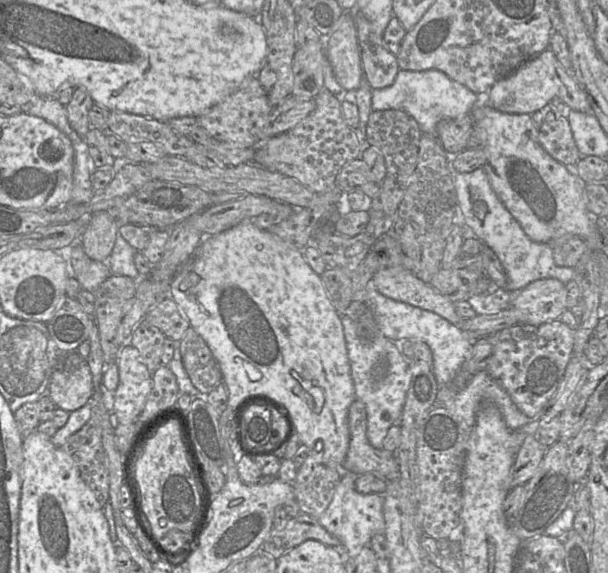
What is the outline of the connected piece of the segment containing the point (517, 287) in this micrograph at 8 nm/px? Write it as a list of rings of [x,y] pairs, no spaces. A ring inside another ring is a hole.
[[[452,166],[459,215],[467,230],[491,248],[499,258],[507,276],[506,289],[516,294],[530,283],[546,278],[558,279],[564,284],[573,280],[574,268],[555,264],[550,243],[531,240],[518,221],[507,210],[493,191],[483,167],[472,172],[456,172]]]

